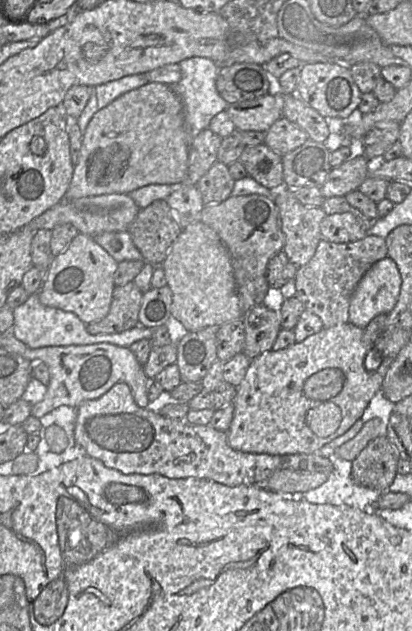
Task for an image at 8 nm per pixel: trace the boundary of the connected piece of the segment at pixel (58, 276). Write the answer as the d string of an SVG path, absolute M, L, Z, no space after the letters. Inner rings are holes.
M79 232L64 252L52 258L37 295L43 305L72 312L85 324L100 321L110 310L117 267L118 262L94 237Z

